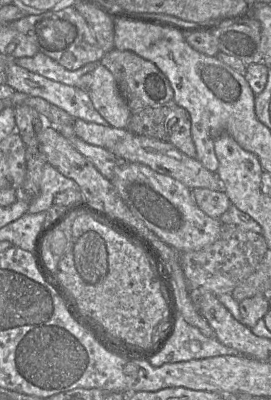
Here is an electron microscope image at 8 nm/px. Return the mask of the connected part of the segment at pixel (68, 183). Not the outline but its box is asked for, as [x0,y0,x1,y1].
[27,163,79,214]

